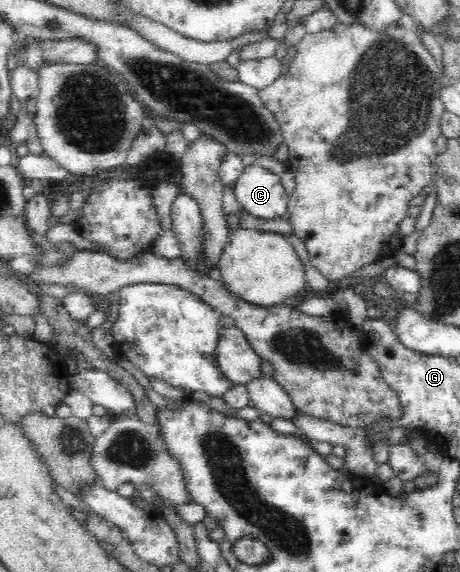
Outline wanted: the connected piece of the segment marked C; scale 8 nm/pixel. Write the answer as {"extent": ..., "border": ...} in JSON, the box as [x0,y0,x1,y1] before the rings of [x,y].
{"extent":[233,162,289,220],"border":[[[254,162],[252,165],[244,167],[244,171],[237,179],[233,189],[237,204],[245,214],[263,220],[286,217],[289,194],[286,194],[279,175],[269,171],[261,164]]]}

